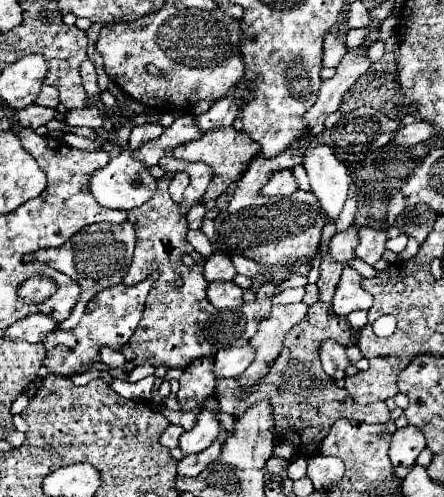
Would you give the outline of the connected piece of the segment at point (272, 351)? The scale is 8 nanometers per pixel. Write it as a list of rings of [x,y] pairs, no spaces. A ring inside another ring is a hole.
[[[294,303],[286,307],[272,307],[270,319],[258,325],[256,337],[250,345],[256,349],[256,357],[250,367],[238,377],[242,389],[250,391],[264,375],[270,373],[270,365],[278,359],[286,333],[306,317],[308,307],[304,303]]]

